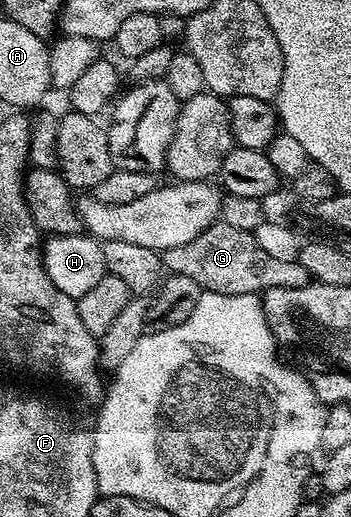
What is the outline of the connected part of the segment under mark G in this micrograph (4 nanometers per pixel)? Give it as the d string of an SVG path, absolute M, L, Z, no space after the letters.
M216 222L196 234L192 242L167 248L164 253L165 271L192 278L203 290L216 294L261 294L273 288L295 288L311 283L308 270L304 270L298 260L284 262L272 258L267 252L267 245L255 236L253 231L238 230Z

